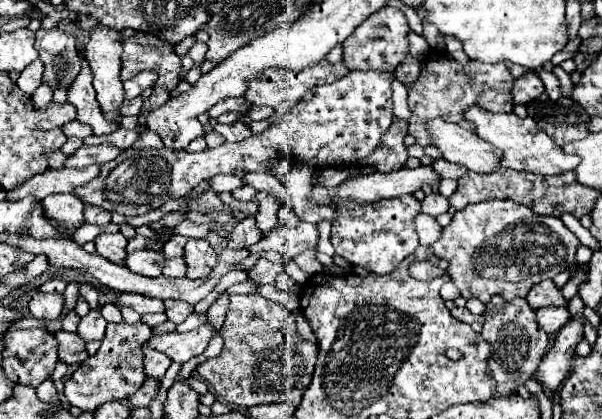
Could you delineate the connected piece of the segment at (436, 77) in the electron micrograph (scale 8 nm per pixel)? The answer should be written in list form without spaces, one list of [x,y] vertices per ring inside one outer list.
[[[435,54],[435,58],[427,60],[421,72],[421,78],[413,84],[407,86],[409,90],[409,110],[411,110],[411,120],[409,120],[409,134],[415,136],[417,144],[427,146],[429,144],[429,136],[425,136],[425,126],[423,122],[429,118],[443,118],[445,122],[457,122],[463,128],[469,128],[469,122],[465,118],[461,118],[461,112],[465,108],[469,108],[469,104],[481,104],[481,108],[489,108],[491,112],[513,112],[513,98],[511,98],[511,86],[513,84],[513,76],[509,74],[509,70],[505,68],[503,62],[497,64],[483,64],[483,62],[469,62],[467,66],[457,64],[453,58],[449,58],[447,54]]]

